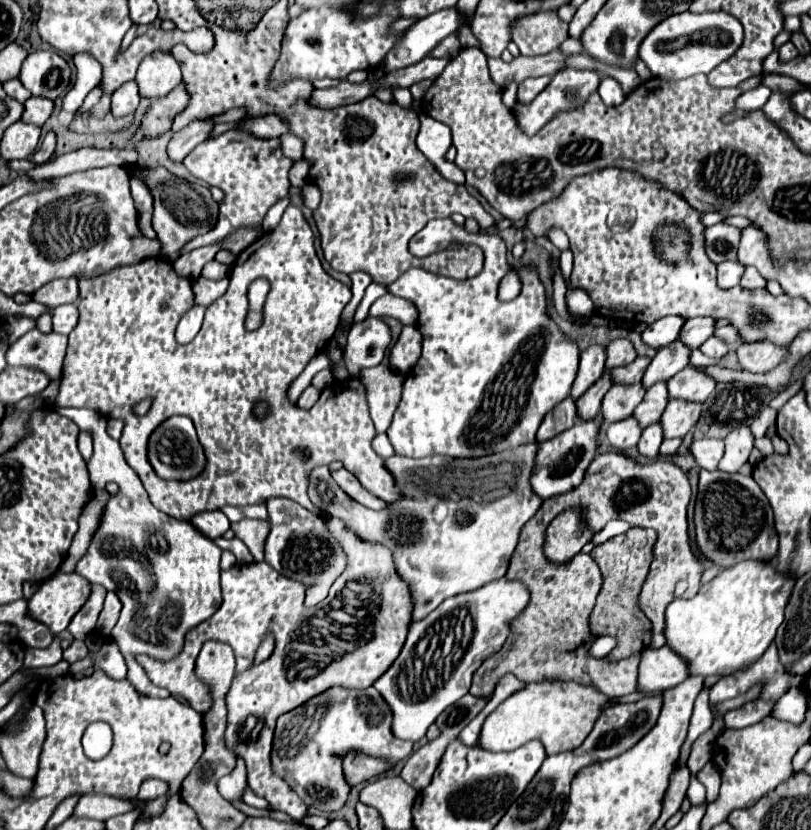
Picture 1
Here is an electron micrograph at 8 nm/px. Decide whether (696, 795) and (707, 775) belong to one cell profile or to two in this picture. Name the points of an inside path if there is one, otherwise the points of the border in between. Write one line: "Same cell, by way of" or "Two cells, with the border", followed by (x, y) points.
Two cells, with the border (696, 774), (699, 781), (701, 781), (701, 783), (705, 785), (707, 803)

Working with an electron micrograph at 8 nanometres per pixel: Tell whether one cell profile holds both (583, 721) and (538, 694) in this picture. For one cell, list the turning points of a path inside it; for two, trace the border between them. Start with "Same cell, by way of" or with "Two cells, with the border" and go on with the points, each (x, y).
Same cell, by way of (561, 712)

